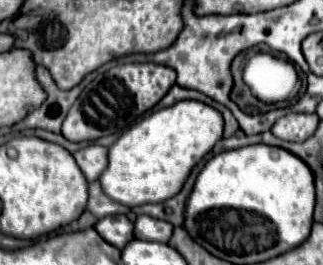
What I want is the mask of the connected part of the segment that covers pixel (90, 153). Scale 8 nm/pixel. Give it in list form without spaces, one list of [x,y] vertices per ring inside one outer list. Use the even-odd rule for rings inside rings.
[[[88,145],[86,149],[80,149],[74,153],[76,163],[80,165],[82,173],[86,175],[88,181],[96,181],[106,169],[106,147],[102,145]]]

